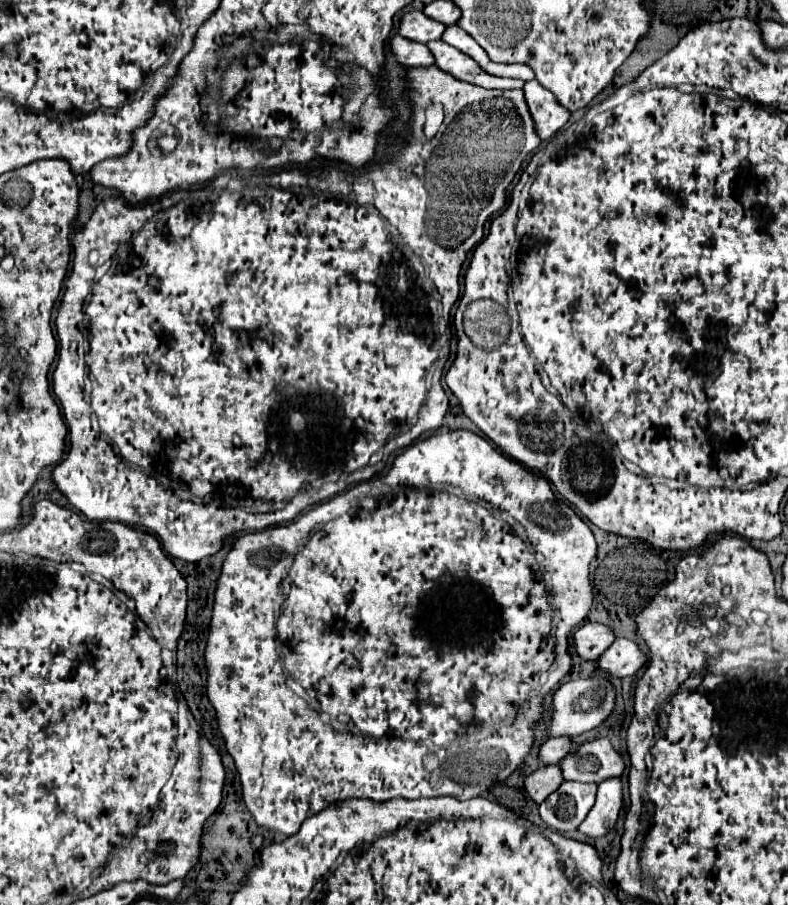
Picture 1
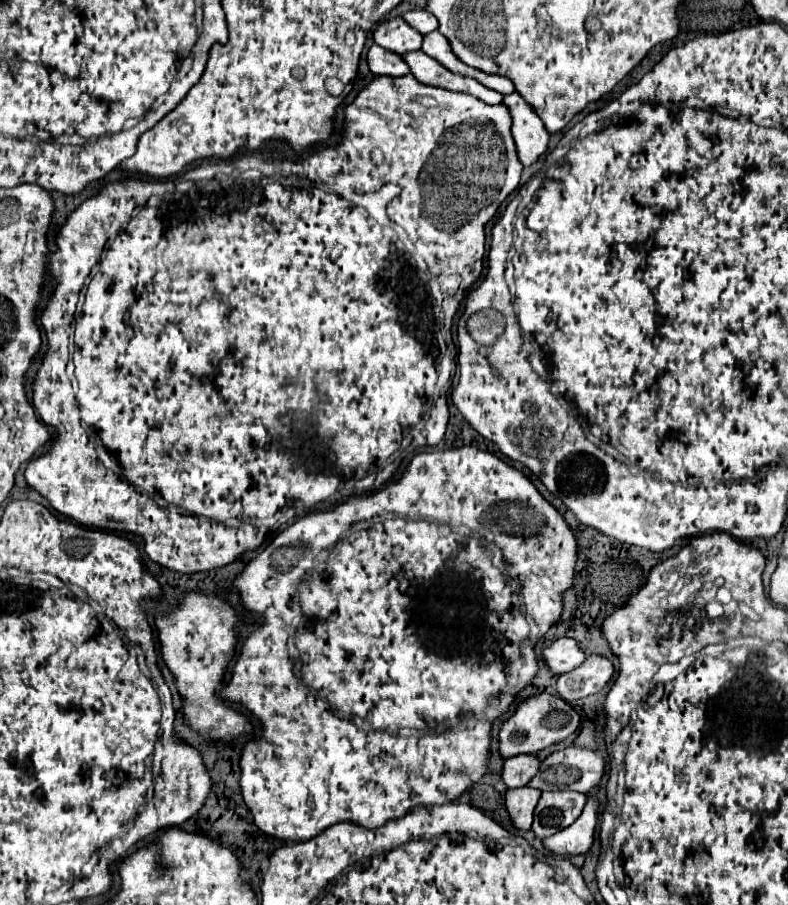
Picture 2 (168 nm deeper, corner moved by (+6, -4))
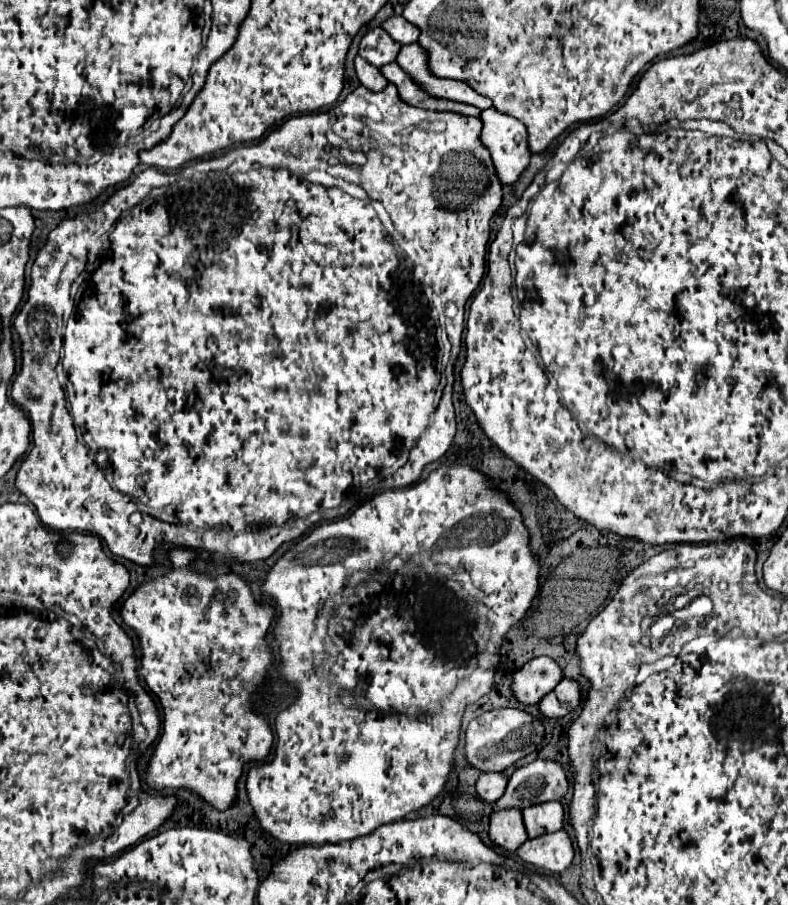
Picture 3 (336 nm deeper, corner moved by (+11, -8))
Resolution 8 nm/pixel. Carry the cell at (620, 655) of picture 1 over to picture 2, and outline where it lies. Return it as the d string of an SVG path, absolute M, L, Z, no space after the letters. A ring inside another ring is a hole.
M589 655L583 665L577 669L563 673L557 679L559 697L565 701L577 701L587 695L599 693L615 675L613 661L605 655Z

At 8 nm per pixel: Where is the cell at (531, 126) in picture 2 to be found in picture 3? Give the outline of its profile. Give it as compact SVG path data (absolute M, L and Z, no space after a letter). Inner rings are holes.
M492 107L480 113L480 141L490 151L496 175L502 185L514 183L528 167L530 149L526 143L526 127L510 115L498 115Z

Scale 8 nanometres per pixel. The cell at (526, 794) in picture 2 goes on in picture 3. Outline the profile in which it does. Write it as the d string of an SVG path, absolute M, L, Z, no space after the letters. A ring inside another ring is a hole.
M500 811L490 819L488 835L504 851L516 851L528 837L520 811Z

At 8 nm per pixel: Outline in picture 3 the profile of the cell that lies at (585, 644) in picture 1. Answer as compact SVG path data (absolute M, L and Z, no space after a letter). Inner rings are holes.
M536 657L512 673L512 693L524 705L536 705L562 679L558 663L550 657Z

